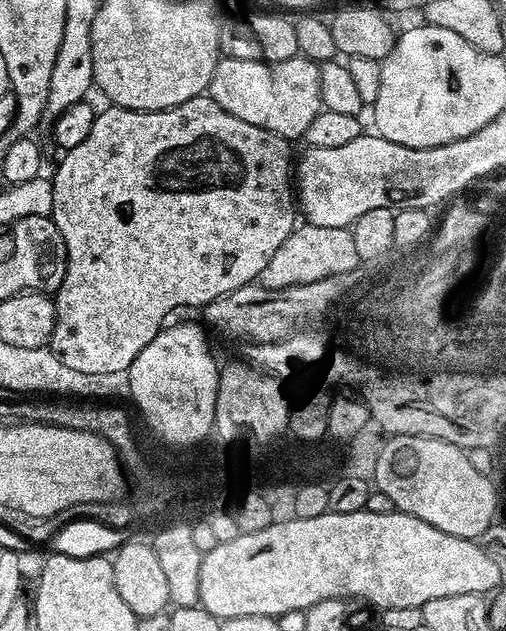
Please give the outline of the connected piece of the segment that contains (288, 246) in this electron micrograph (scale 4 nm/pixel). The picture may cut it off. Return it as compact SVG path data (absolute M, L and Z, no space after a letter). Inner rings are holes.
M304 223L297 226L292 235L278 247L268 265L259 277L259 282L269 292L278 293L281 289L289 289L312 282L342 277L342 274L358 265L359 257L356 253L356 242L349 228L318 227Z

